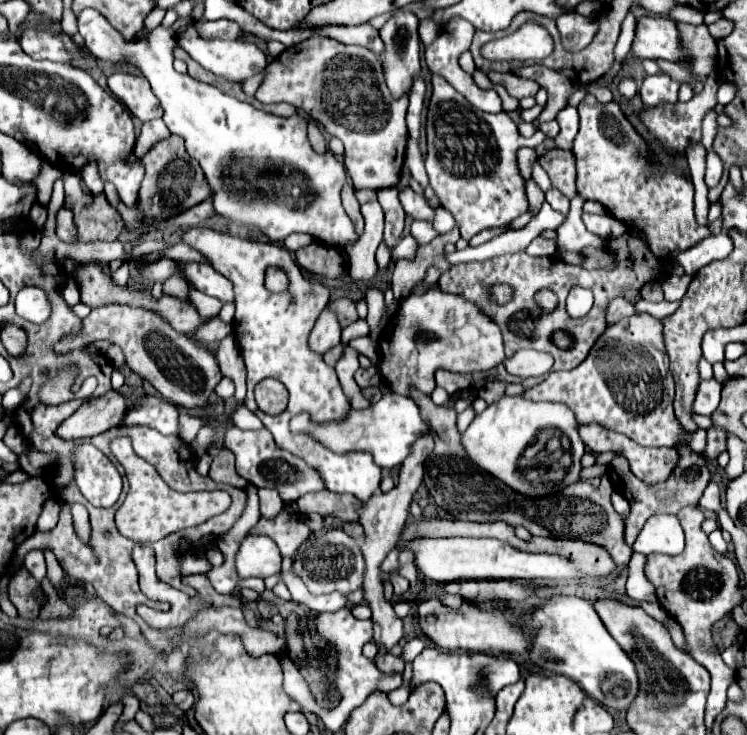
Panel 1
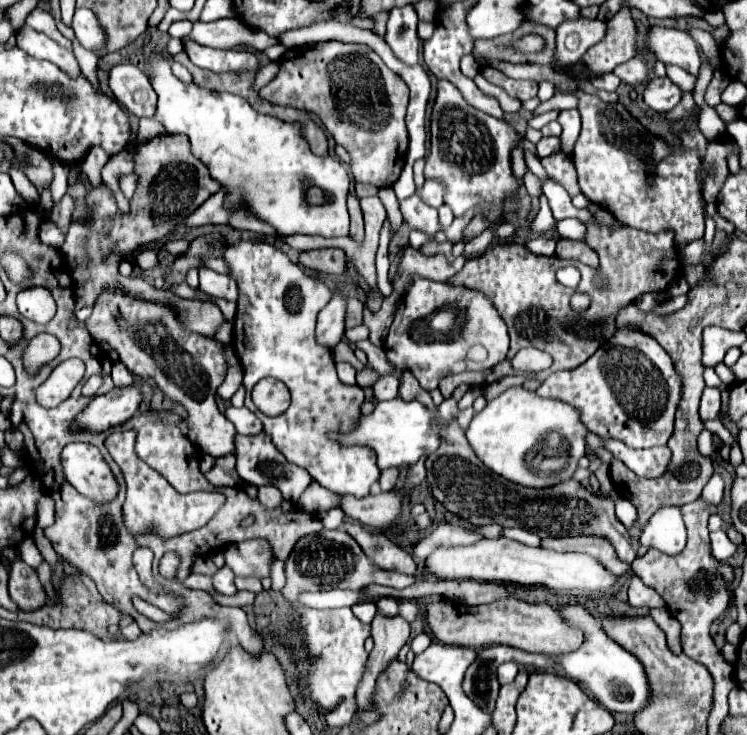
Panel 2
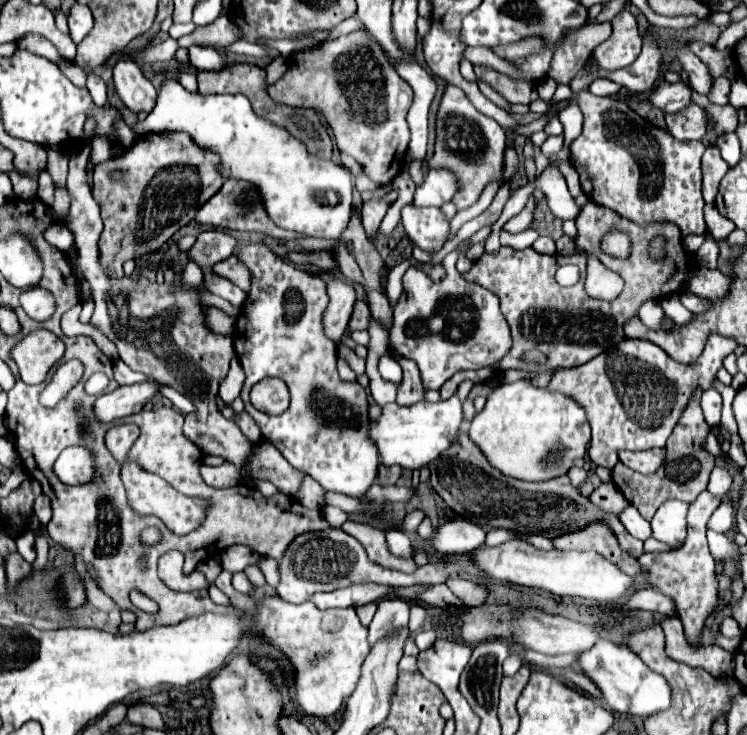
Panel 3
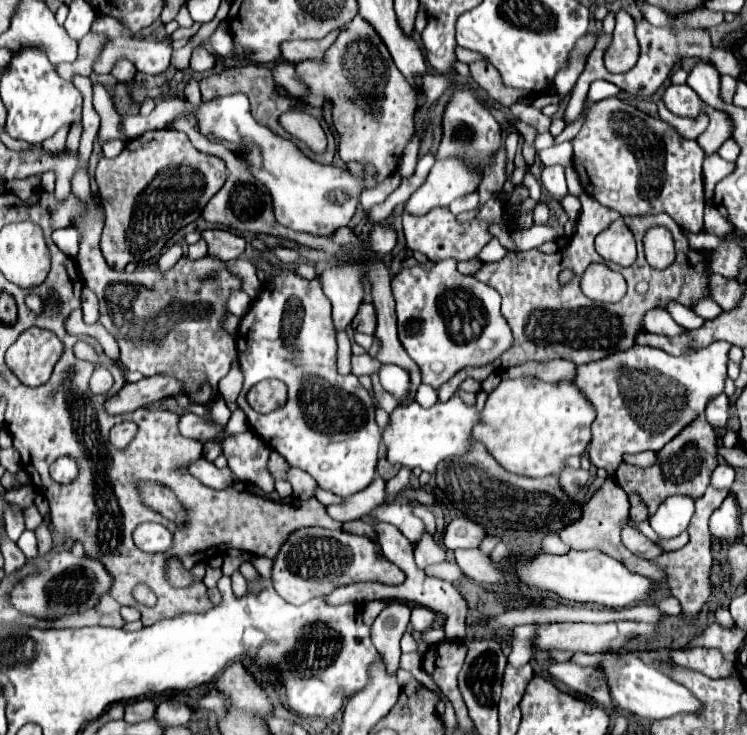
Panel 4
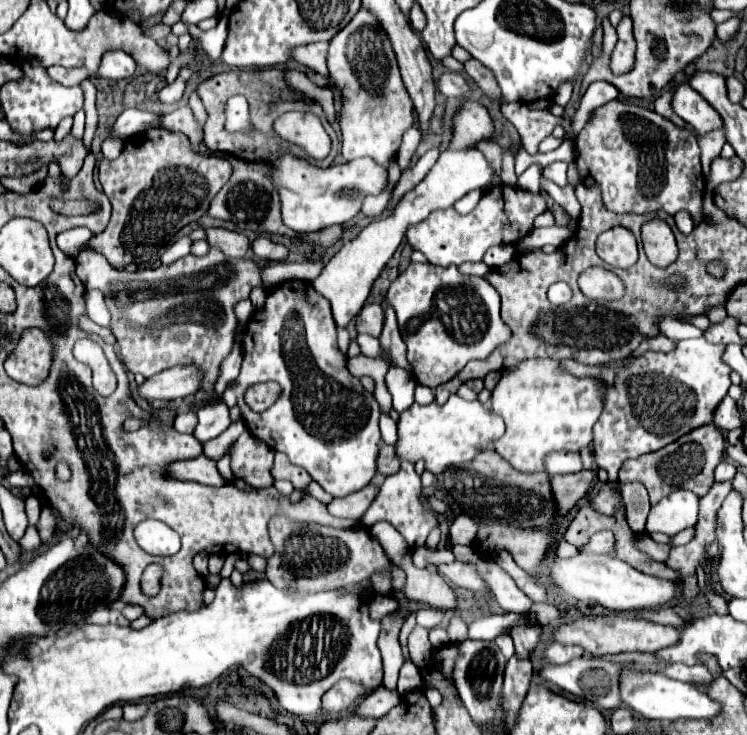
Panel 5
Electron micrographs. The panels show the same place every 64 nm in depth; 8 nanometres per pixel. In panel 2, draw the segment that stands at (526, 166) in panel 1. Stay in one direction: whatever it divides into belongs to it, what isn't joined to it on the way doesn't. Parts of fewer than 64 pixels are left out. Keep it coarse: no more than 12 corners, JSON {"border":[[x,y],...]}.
{"border":[[524,150],[511,151],[511,168],[516,178],[527,172]]}

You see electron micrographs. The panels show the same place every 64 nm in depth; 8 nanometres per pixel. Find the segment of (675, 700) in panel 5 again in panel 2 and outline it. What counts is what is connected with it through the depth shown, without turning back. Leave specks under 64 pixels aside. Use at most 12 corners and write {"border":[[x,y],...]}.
{"border":[[582,606],[560,614],[586,634],[556,656],[610,712],[636,714],[654,692],[640,660]]}

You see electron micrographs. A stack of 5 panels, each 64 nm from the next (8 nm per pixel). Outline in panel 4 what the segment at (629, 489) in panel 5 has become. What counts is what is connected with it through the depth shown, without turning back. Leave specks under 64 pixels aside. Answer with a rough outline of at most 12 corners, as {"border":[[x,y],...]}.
{"border":[[636,494],[630,498],[630,520],[648,520],[646,504]]}

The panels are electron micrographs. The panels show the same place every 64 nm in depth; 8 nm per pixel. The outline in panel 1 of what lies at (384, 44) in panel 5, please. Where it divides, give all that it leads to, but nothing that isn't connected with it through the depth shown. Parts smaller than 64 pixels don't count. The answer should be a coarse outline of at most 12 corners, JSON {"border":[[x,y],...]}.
{"border":[[318,36],[256,98],[340,138],[354,188],[398,184],[408,94],[368,48]]}

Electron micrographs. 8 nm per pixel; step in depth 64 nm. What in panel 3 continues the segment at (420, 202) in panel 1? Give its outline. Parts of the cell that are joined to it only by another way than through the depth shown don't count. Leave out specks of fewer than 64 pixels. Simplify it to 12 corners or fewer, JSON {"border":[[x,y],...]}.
{"border":[[402,208],[410,242],[436,254],[450,240],[440,208]]}

